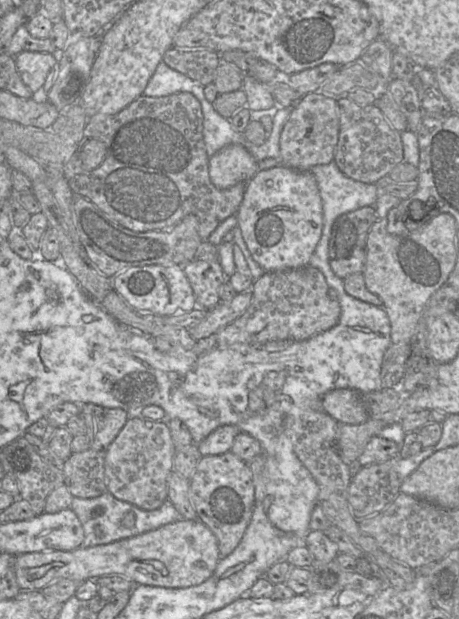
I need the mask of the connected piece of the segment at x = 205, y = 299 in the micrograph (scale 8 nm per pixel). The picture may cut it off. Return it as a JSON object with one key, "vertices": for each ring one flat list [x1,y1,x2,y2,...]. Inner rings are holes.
{"vertices":[[192,260,183,265,183,270,193,289,197,307,209,310,220,302,219,289,228,278,218,260]]}

